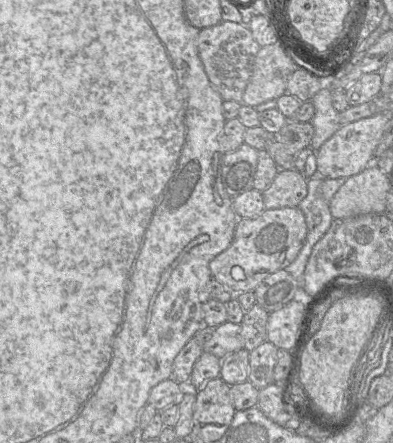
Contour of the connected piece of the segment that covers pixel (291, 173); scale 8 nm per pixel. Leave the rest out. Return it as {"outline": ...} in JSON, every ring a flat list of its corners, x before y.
{"outline":[[280,169,263,194,266,209,298,207,307,196,308,179,296,169]]}

